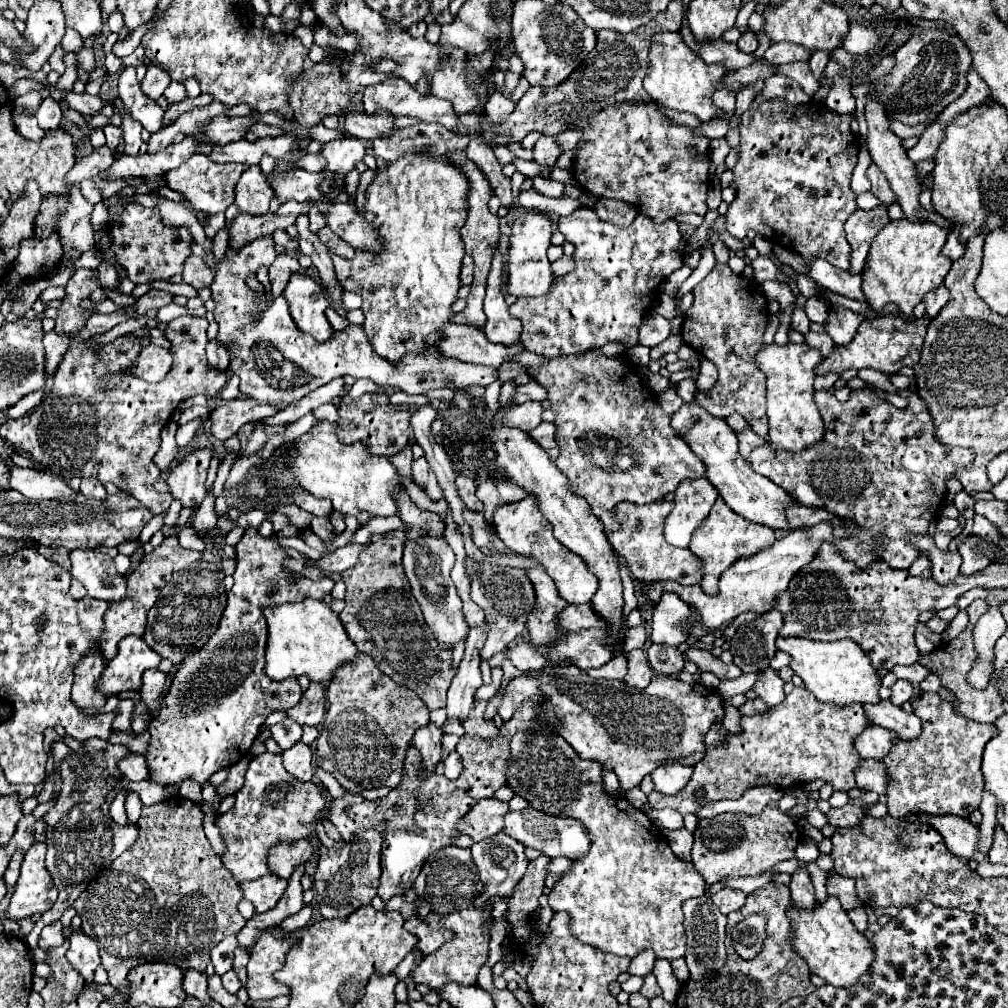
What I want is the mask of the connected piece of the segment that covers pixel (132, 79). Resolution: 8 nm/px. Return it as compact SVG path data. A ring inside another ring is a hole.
M126 66L118 80L118 96L126 108L126 114L138 120L148 132L158 132L164 128L164 110L150 98L142 94L140 82L136 80L134 66Z

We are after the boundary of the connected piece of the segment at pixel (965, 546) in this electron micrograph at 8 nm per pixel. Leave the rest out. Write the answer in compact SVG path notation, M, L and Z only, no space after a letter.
M966 536L964 542L958 546L958 554L962 556L960 574L978 574L978 570L984 570L990 564L986 562L986 558L978 558L978 550L970 546L970 536Z

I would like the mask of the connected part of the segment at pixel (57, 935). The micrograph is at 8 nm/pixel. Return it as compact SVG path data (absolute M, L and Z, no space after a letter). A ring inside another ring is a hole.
M52 922L52 924L48 924L48 926L40 932L40 942L38 942L38 946L40 946L42 950L46 950L46 948L50 948L50 946L60 946L60 944L64 944L62 924L60 924L60 922Z

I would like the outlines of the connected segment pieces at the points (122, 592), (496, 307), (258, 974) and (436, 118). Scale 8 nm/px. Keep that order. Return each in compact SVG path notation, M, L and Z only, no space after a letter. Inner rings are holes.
M72 550L70 576L84 584L88 596L118 602L126 596L126 580L114 568L114 560L100 550Z
M494 248L494 258L492 258L492 270L488 274L488 286L486 286L486 298L484 298L484 312L486 312L486 326L484 334L490 342L500 342L500 344L514 344L520 340L522 334L522 324L520 320L512 318L508 314L508 304L504 302L504 256L500 248Z
M280 928L264 930L250 952L248 962L248 996L252 1002L262 998L286 996L290 990L274 978L274 972L280 970L286 962L286 954L292 946L298 946L300 938L296 934L286 934Z
M386 78L386 82L378 86L366 86L364 110L374 114L376 108L394 116L414 116L424 122L438 122L452 132L458 126L458 114L454 114L450 102L442 102L434 96L422 98L408 82L402 82L402 78Z

